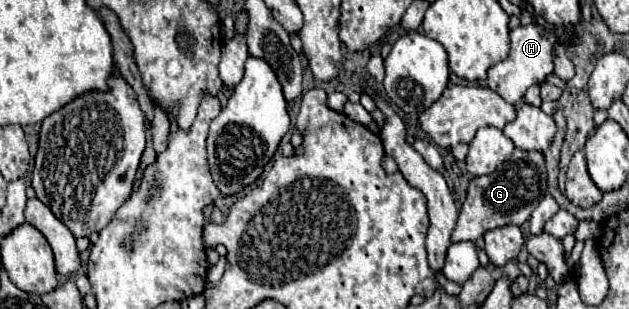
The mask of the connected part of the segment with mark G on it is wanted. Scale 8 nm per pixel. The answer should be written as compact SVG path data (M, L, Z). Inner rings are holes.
M515 149L513 155L495 171L483 177L473 177L467 187L467 199L463 201L463 207L459 211L457 227L453 231L451 241L477 241L481 239L489 229L501 227L501 225L523 225L537 203L541 201L543 193L539 189L541 173L547 173L545 157L537 151L523 151Z

